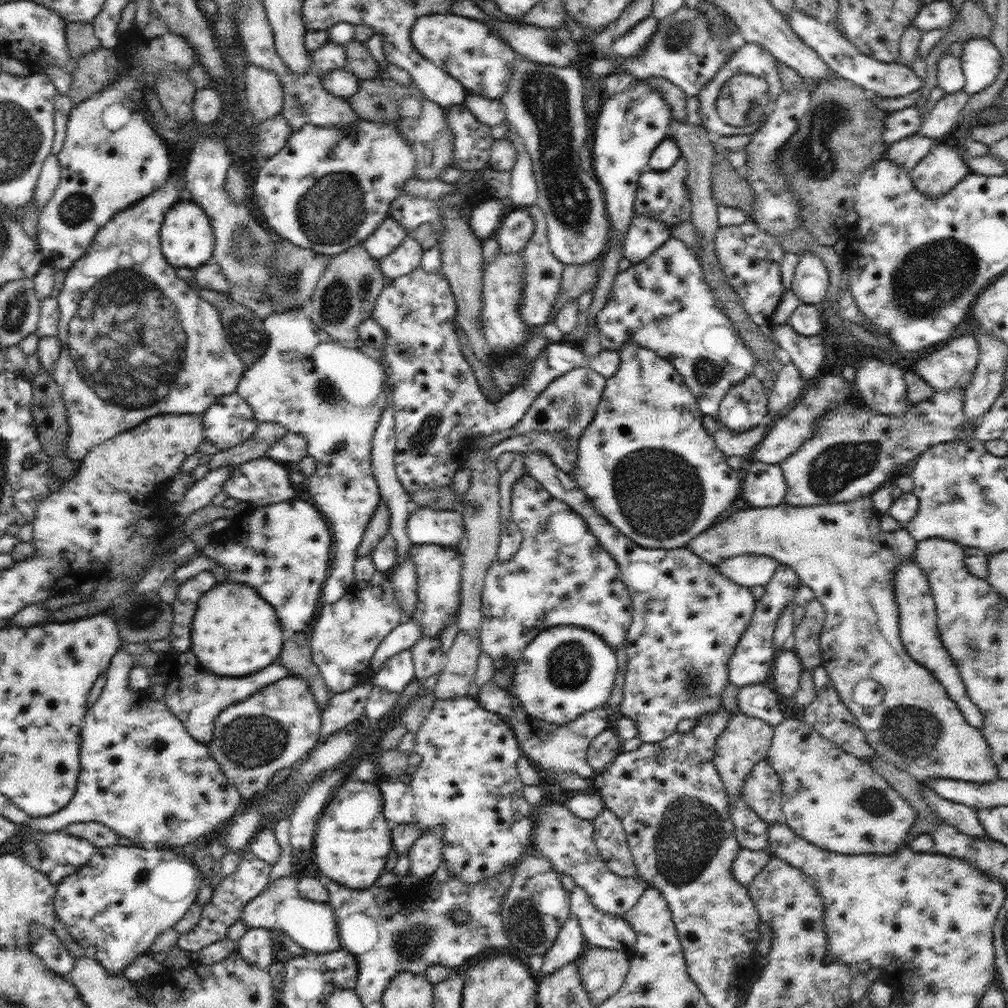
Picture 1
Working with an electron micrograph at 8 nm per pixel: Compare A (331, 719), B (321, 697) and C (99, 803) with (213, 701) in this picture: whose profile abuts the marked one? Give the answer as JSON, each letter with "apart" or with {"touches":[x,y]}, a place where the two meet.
{"A":"apart","B":{"touches":[286,668]},"C":{"touches":[182,723]}}

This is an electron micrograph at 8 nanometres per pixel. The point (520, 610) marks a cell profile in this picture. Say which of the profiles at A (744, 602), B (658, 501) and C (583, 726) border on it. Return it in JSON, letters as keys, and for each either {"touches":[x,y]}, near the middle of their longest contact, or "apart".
{"A":{"touches":[597,542]},"B":"apart","C":{"touches":[497,685]}}

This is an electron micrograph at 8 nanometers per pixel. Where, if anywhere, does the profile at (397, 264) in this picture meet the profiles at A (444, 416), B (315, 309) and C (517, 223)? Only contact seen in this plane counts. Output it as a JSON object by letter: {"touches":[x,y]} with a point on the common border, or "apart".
{"A":{"touches":[406,273]},"B":{"touches":[380,268]},"C":"apart"}

